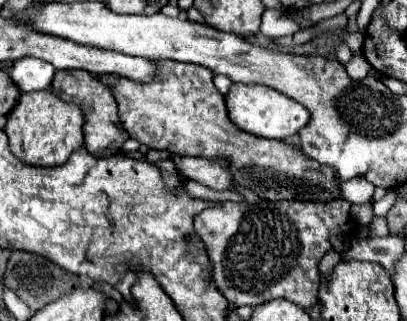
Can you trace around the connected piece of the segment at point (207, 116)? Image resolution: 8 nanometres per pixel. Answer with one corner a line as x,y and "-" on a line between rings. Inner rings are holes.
156,61
156,63
160,63
160,81
154,81
154,85
140,85
138,81
124,81
124,77
100,77
102,81
104,81
104,85
108,85
110,89
112,89
112,93
114,93
114,97
116,97
116,103
118,103
118,111
120,111
120,123
122,123
122,127
128,131
128,135
132,137
132,139
136,139
136,141
140,141
142,145
146,145
146,147
150,147
150,149
158,149
158,151
168,151
168,153
178,153
178,155
192,155
192,157
224,157
224,159
228,159
230,161
230,165
232,165
232,173
234,173
234,179
236,179
236,183
238,185
242,185
242,187
248,187
248,189
252,189
256,195
260,195
260,197
264,197
264,199
268,199
268,201
282,201
282,199
300,199
300,201
304,201
304,199
308,199
308,201
330,201
330,199
336,199
336,197
340,197
340,183
336,181
336,177
334,177
334,173
332,173
332,169
328,169
326,165
318,165
316,161
312,161
312,159
308,159
308,157
304,157
296,147
290,147
290,145
286,145
286,143
282,143
282,141
276,141
276,139
260,139
260,137
256,137
256,135
252,135
252,133
246,133
246,131
240,131
232,121
230,121
230,117
228,117
228,111
224,109
224,97
220,95
220,91
214,87
214,83
212,83
212,79
214,79
214,73
210,71
210,69
204,69
204,67
200,67
200,65
192,65
192,63
176,63
176,61
172,61
172,63
166,63
164,61
164,65
162,65
162,61

